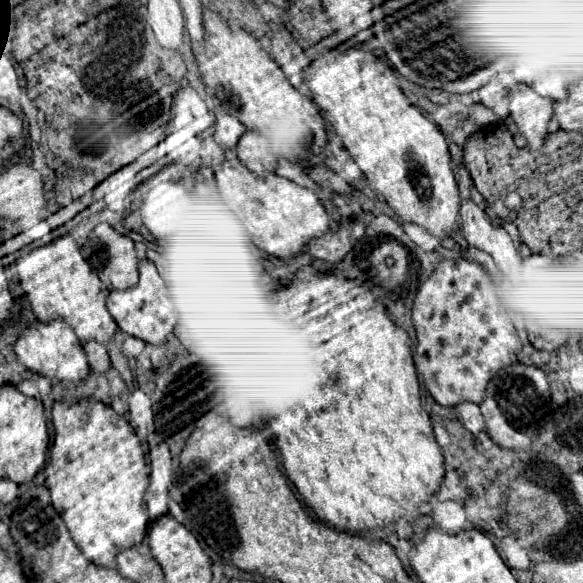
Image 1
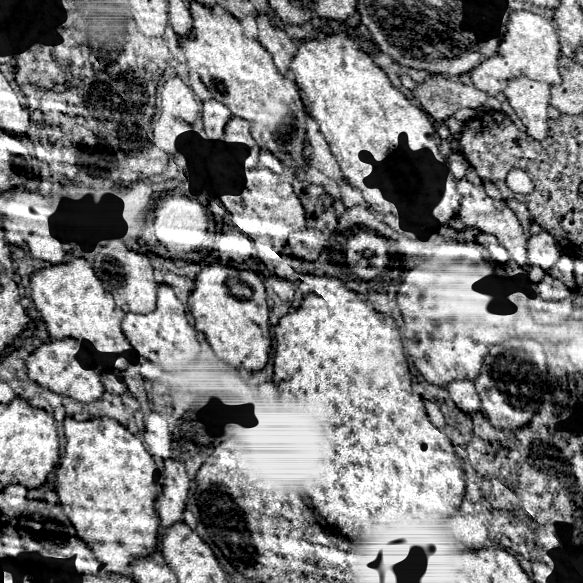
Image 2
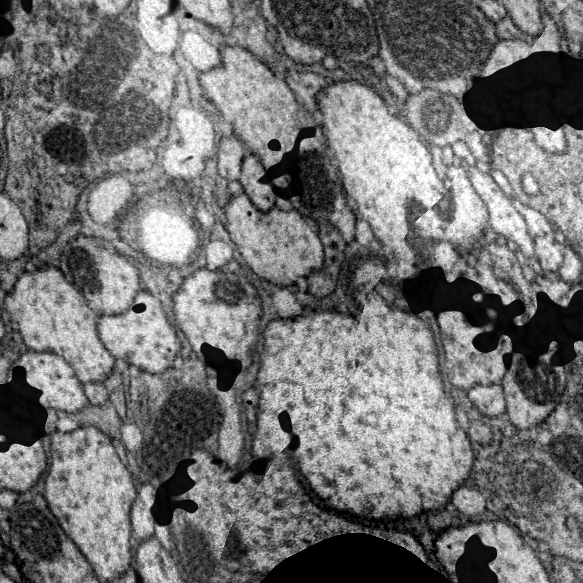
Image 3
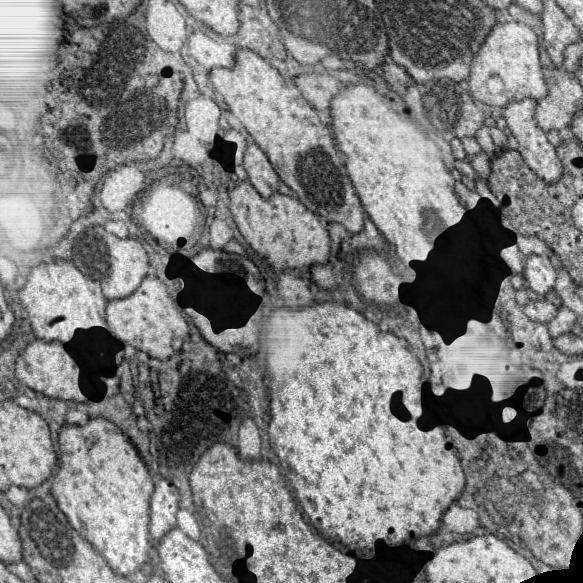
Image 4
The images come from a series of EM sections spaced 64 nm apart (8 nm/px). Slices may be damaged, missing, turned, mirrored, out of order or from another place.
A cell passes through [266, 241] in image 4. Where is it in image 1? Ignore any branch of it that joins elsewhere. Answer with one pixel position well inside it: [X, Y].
[281, 216]

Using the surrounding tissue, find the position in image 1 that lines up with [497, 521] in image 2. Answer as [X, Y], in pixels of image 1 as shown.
[474, 505]

